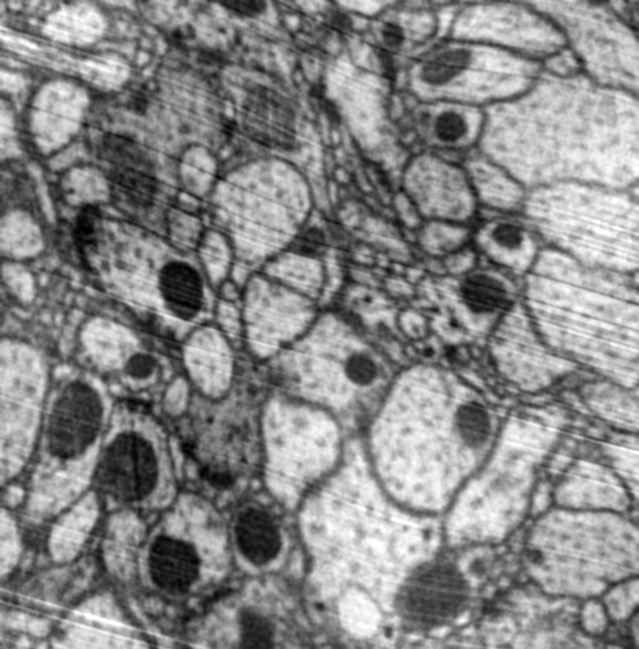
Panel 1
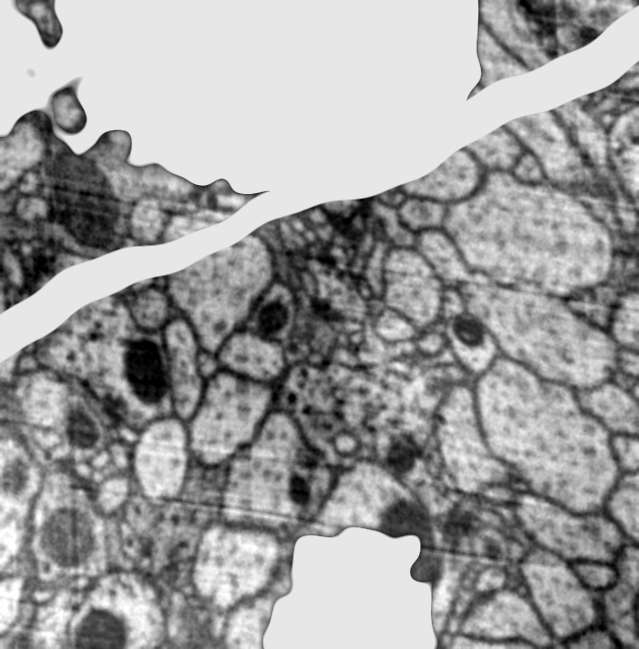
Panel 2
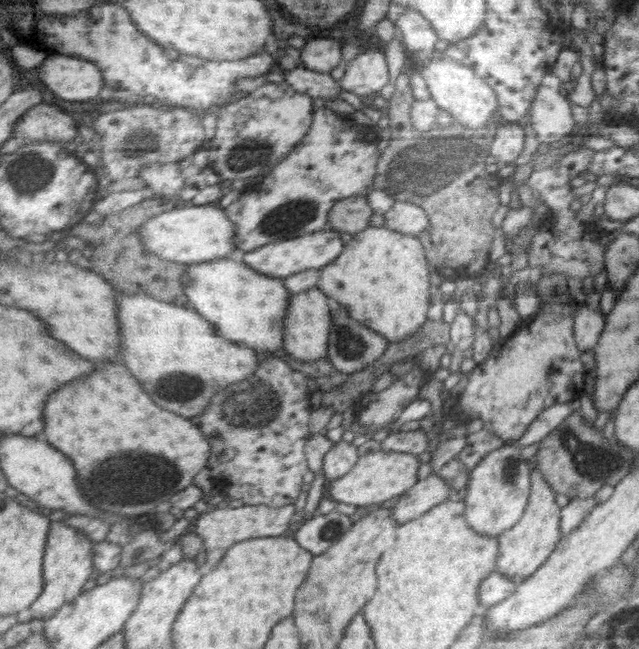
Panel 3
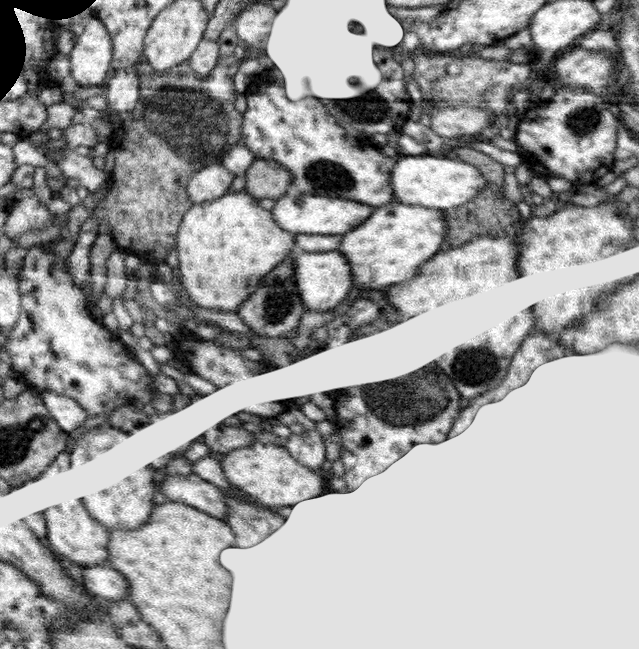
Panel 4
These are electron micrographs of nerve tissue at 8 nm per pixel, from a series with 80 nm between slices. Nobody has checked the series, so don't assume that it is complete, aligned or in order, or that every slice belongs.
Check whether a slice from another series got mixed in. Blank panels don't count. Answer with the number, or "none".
none

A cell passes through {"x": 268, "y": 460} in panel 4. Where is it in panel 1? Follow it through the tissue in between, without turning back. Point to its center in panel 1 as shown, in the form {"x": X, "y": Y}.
{"x": 440, "y": 191}

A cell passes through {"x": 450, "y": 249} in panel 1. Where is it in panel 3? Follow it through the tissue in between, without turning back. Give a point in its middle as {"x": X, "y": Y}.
{"x": 340, "y": 458}

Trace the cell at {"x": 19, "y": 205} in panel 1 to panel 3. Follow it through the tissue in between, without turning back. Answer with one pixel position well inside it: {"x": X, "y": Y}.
{"x": 367, "y": 73}

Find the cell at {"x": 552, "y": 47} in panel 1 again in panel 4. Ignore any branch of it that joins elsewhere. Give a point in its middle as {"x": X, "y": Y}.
{"x": 72, "y": 533}

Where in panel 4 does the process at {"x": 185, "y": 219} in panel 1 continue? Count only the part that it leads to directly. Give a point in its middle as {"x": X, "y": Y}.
{"x": 267, "y": 180}

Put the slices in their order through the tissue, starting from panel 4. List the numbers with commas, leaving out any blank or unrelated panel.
4, 3, 2, 1

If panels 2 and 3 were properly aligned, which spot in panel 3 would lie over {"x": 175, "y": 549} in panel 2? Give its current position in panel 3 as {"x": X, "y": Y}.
{"x": 104, "y": 250}

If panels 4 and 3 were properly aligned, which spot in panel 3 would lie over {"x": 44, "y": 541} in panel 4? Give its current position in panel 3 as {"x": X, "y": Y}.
{"x": 558, "y": 545}

